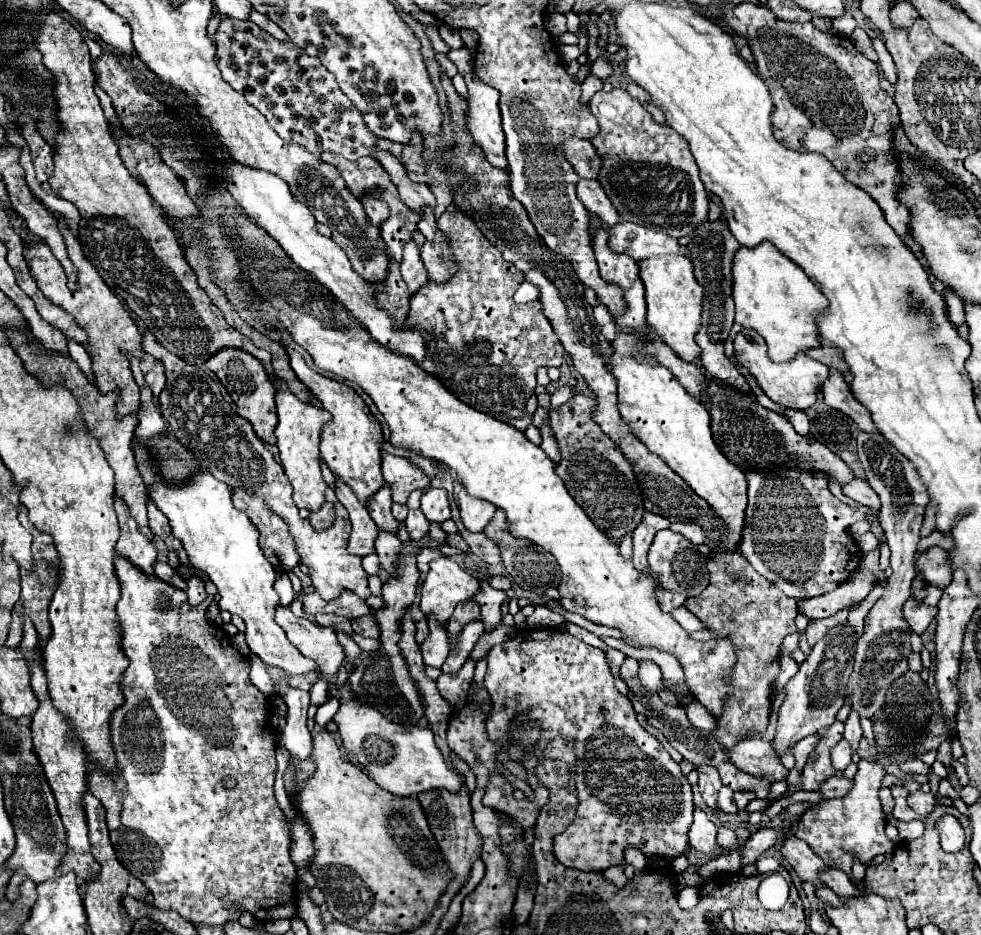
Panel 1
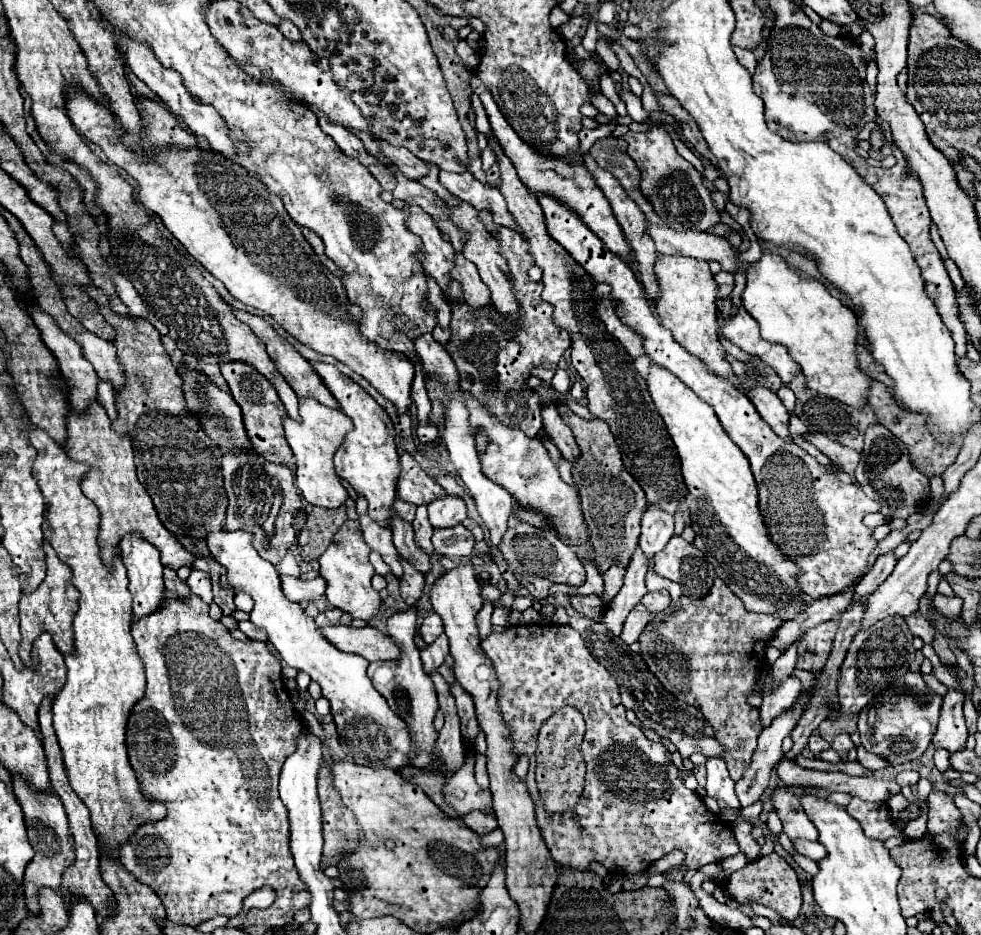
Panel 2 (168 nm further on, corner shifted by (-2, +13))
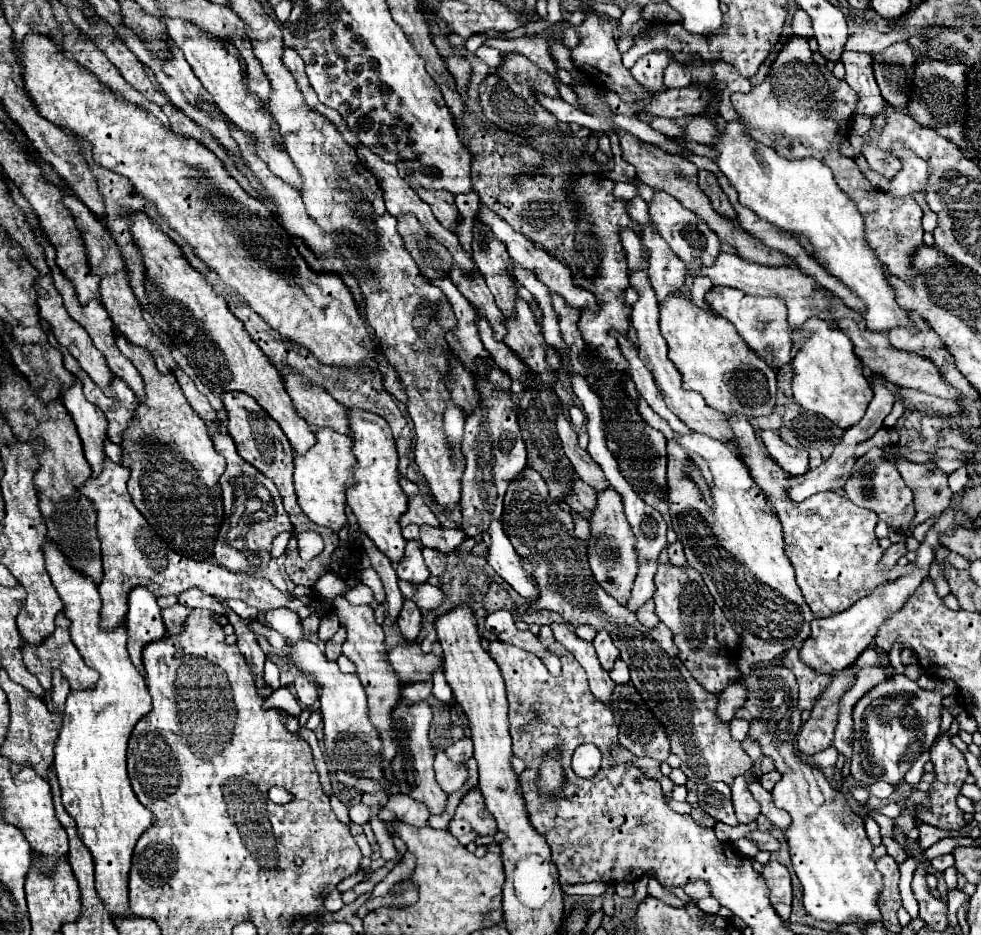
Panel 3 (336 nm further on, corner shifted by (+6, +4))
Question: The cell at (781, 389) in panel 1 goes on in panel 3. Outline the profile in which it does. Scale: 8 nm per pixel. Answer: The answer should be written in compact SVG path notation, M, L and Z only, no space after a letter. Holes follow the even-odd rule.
M712 286L706 292L706 302L720 314L724 316L728 322L734 324L734 328L740 332L740 336L744 338L744 342L762 358L766 360L766 364L770 364L772 368L780 368L790 364L792 356L790 356L790 330L788 330L788 322L786 322L786 308L784 308L784 300L776 300L776 298L762 298L762 296L750 296L746 292L740 292L736 288L720 288L720 286ZM770 346L774 348L774 354L766 354L764 348Z

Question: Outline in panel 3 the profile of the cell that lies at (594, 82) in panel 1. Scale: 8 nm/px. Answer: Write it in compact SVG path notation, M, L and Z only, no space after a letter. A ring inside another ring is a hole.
M657 117L651 123L650 126L655 130L662 132L664 135L670 137L676 137L683 134L684 127L678 126L676 123L668 118Z

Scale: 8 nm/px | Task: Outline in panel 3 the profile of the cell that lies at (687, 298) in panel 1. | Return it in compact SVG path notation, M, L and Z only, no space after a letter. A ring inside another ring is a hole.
M670 296L660 306L660 332L668 344L668 358L682 374L684 388L700 392L710 408L724 414L736 412L756 418L762 416L760 404L774 404L774 368L764 364L722 316L700 310L692 300Z

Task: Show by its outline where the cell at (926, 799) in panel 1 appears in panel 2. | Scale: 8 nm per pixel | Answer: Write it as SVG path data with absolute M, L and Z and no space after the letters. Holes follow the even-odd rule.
M932 789L928 795L928 801L926 801L926 807L928 807L926 815L928 815L928 833L930 835L938 835L942 831L950 833L950 831L958 829L962 815L946 793Z

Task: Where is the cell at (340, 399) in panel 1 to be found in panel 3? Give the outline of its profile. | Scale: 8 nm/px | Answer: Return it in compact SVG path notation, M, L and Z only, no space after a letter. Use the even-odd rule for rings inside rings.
M350 410L350 428L358 464L354 468L356 486L346 490L348 506L356 514L360 530L376 544L380 552L384 552L390 558L390 562L396 564L404 558L406 548L406 540L398 522L400 516L408 510L408 496L398 484L398 452L392 438L392 430L384 418L364 410Z

